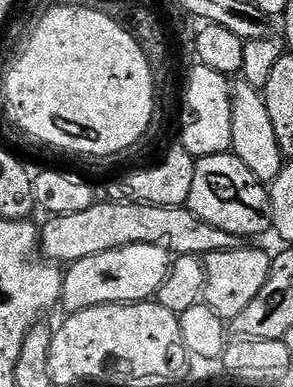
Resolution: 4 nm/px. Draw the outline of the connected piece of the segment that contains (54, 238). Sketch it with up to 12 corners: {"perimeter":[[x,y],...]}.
{"perimeter":[[101,200],[39,226],[40,252],[71,263],[157,245],[204,258],[245,248],[187,207]]}

